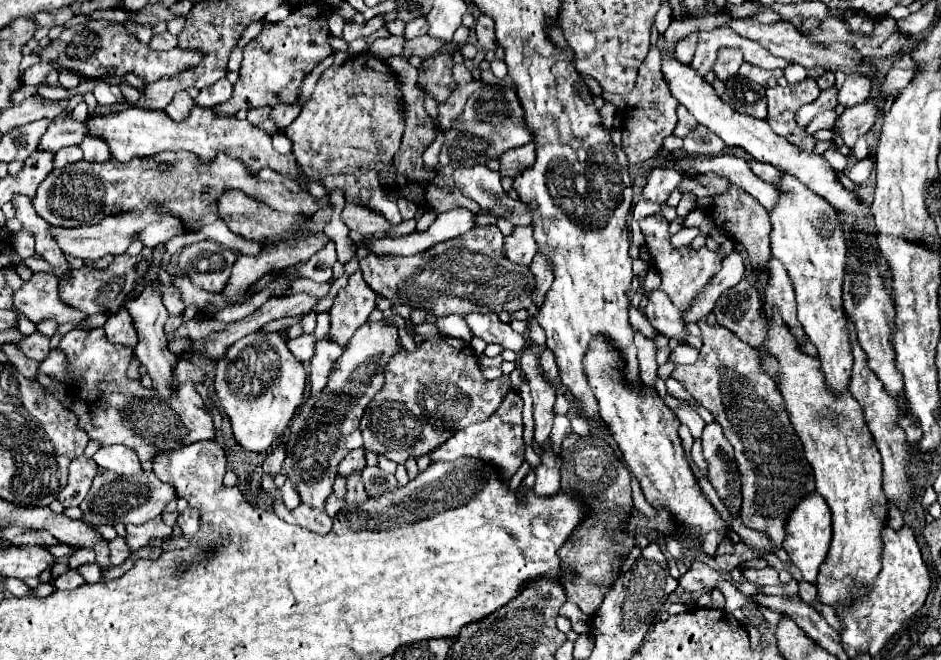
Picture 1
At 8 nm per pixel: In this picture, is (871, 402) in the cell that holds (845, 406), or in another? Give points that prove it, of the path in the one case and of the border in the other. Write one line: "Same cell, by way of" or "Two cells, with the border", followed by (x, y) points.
Two cells, with the border (848, 389), (862, 407), (866, 426), (870, 430), (872, 438), (880, 451), (883, 468), (882, 481)

